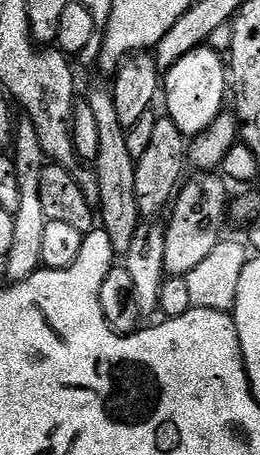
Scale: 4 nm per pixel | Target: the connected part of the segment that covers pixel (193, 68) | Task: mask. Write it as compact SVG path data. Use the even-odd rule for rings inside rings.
M210 45L193 49L193 53L185 53L177 65L166 68L161 91L165 99L167 95L166 118L171 119L183 135L200 135L209 129L209 125L213 125L217 116L224 114L223 102L227 99L227 91L229 99L229 71L224 56Z

